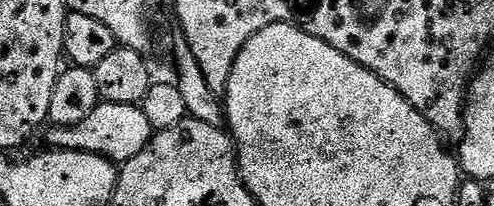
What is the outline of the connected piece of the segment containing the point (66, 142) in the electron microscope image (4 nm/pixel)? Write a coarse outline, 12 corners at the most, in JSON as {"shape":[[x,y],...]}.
{"shape":[[98,103],[83,122],[52,129],[62,152],[139,154],[155,133],[136,104]]}

